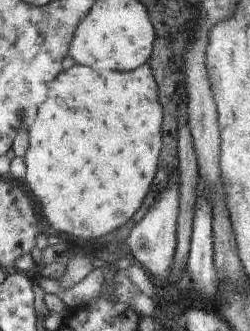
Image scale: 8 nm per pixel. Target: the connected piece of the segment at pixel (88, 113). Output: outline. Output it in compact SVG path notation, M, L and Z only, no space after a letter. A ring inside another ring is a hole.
M83 64L55 79L51 99L43 103L37 121L29 127L26 181L62 237L90 243L132 221L159 165L161 121L149 64L121 75L121 89L109 87L109 79Z

